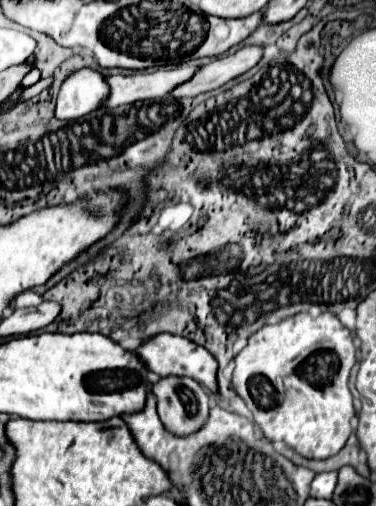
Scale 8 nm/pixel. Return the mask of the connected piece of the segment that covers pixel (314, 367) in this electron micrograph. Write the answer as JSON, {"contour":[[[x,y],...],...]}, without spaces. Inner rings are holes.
{"contour":[[[298,312],[278,324],[266,324],[248,338],[248,346],[236,356],[232,384],[254,414],[254,420],[262,426],[266,438],[272,442],[282,440],[300,456],[320,460],[338,454],[352,434],[352,418],[356,410],[348,378],[354,364],[356,346],[352,332],[332,312],[322,312],[316,318],[314,312]]]}

